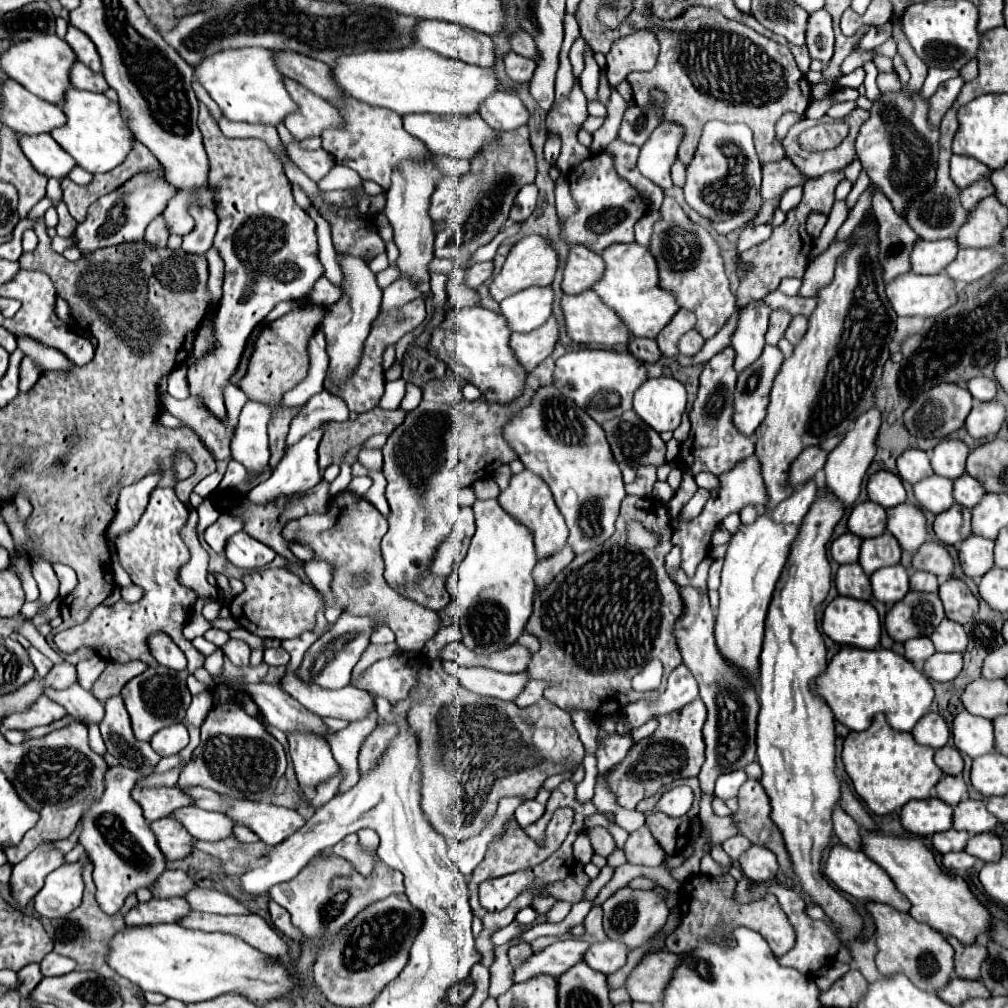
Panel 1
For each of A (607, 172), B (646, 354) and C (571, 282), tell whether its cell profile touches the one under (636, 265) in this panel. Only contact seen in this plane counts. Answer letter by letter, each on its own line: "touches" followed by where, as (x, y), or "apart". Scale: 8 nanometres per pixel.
A: touches (616, 242)
B: touches (643, 337)
C: touches (602, 272)

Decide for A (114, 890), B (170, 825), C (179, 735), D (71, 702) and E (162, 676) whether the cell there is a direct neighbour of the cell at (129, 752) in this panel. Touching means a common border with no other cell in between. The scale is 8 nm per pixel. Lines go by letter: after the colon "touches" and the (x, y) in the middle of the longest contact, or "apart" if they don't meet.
A: touches (134, 769)
B: apart
C: touches (154, 750)
D: touches (104, 712)
E: touches (130, 721)

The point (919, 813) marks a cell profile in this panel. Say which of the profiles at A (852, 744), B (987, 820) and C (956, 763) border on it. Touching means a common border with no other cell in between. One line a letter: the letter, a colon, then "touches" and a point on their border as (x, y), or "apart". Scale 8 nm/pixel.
A: touches (914, 799)
B: touches (952, 817)
C: apart

